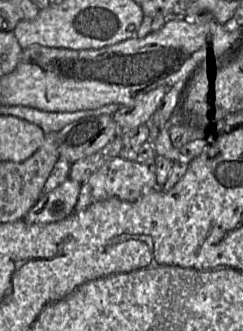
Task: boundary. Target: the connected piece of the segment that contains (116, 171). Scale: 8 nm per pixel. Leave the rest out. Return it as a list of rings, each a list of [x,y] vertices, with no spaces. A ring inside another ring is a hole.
[[[117,156],[107,161],[82,183],[74,211],[110,198],[136,201],[155,188],[156,177],[152,165],[140,164]]]

